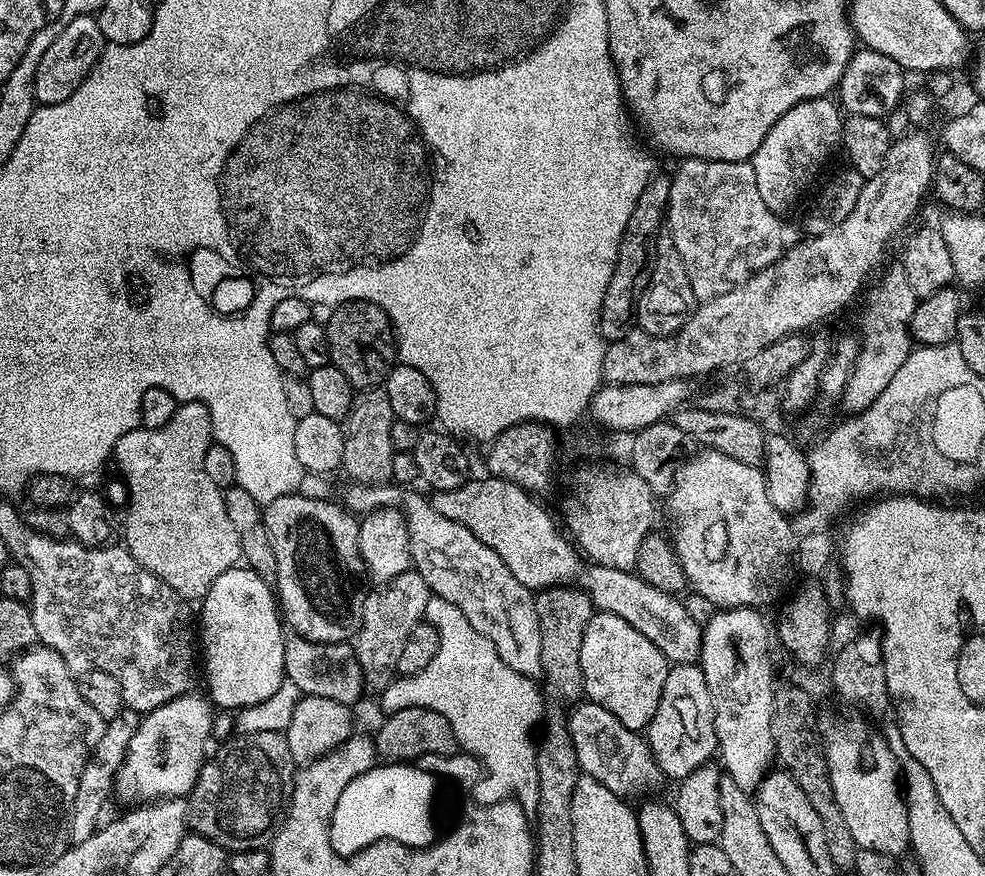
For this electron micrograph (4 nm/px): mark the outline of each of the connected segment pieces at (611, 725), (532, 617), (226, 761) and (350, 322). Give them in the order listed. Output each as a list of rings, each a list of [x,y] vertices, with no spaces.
[[[580,702],[573,708],[576,709],[567,713],[568,729],[570,738],[574,742],[574,750],[578,754],[580,771],[583,775],[602,782],[602,786],[606,786],[606,790],[625,798],[632,798],[635,792],[648,792],[651,788],[659,786],[660,780],[662,781],[660,767],[650,750],[647,739],[640,732],[622,726],[622,722],[618,722],[618,718],[614,718],[614,714],[610,714],[610,710],[597,704]]]
[[[352,482],[349,485],[342,499],[343,507],[349,512],[367,514],[377,508],[399,508],[404,513],[414,571],[422,574],[429,593],[458,606],[458,610],[470,618],[470,626],[492,643],[494,650],[498,650],[498,658],[502,658],[510,670],[518,670],[518,674],[539,681],[544,675],[542,634],[533,589],[522,586],[522,582],[510,574],[506,562],[502,562],[486,542],[474,538],[466,526],[450,518],[442,518],[427,495],[424,497],[420,492],[412,492],[416,490],[405,490],[391,482]]]
[[[248,732],[228,740],[216,752],[216,757],[205,759],[200,776],[187,797],[187,827],[195,835],[206,838],[223,848],[225,853],[245,852],[255,848],[264,850],[276,837],[276,830],[282,823],[286,805],[290,799],[290,789],[298,765],[290,754],[287,735],[280,732]]]
[[[351,300],[335,305],[326,319],[326,338],[330,342],[330,362],[346,378],[350,378],[353,389],[378,388],[398,362],[396,355],[396,333],[390,318],[377,304],[365,300]]]

